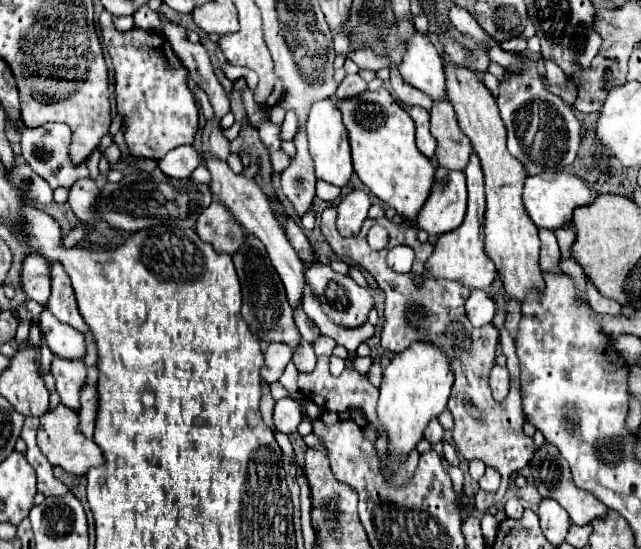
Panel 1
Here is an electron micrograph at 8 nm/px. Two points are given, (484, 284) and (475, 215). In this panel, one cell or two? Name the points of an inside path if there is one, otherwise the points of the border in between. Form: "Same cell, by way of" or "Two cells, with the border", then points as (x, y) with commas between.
Same cell, by way of (466, 250)

